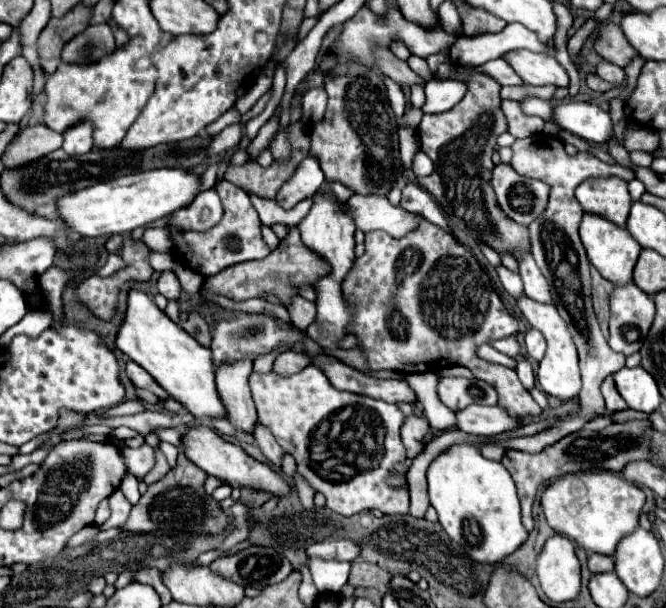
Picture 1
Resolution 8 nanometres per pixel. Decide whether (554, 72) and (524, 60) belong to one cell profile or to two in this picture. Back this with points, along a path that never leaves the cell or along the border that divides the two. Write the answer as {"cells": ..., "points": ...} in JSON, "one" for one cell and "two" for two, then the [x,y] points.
{"cells":"one","points":[[538,69]]}

